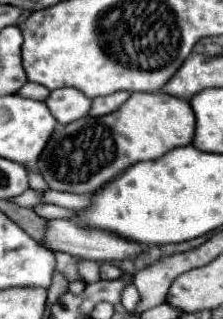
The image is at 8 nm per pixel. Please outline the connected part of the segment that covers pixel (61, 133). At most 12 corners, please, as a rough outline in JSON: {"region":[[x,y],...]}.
{"region":[[133,93],[59,127],[39,157],[55,191],[91,195],[191,145],[189,101]]}

